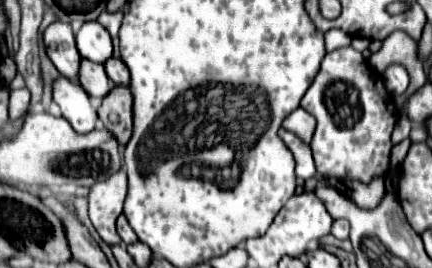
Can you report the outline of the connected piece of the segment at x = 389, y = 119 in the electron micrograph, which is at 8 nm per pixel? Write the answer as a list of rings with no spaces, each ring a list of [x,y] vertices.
[[[343,47],[327,53],[317,77],[301,99],[301,107],[317,119],[311,151],[319,175],[369,183],[373,177],[387,173],[397,109],[383,85],[383,77],[367,65],[359,51]]]

